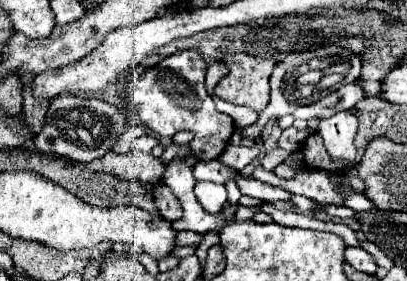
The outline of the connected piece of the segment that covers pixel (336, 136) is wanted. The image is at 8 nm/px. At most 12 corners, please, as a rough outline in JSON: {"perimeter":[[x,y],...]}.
{"perimeter":[[351,109],[321,119],[317,133],[331,157],[353,161],[357,117]]}

